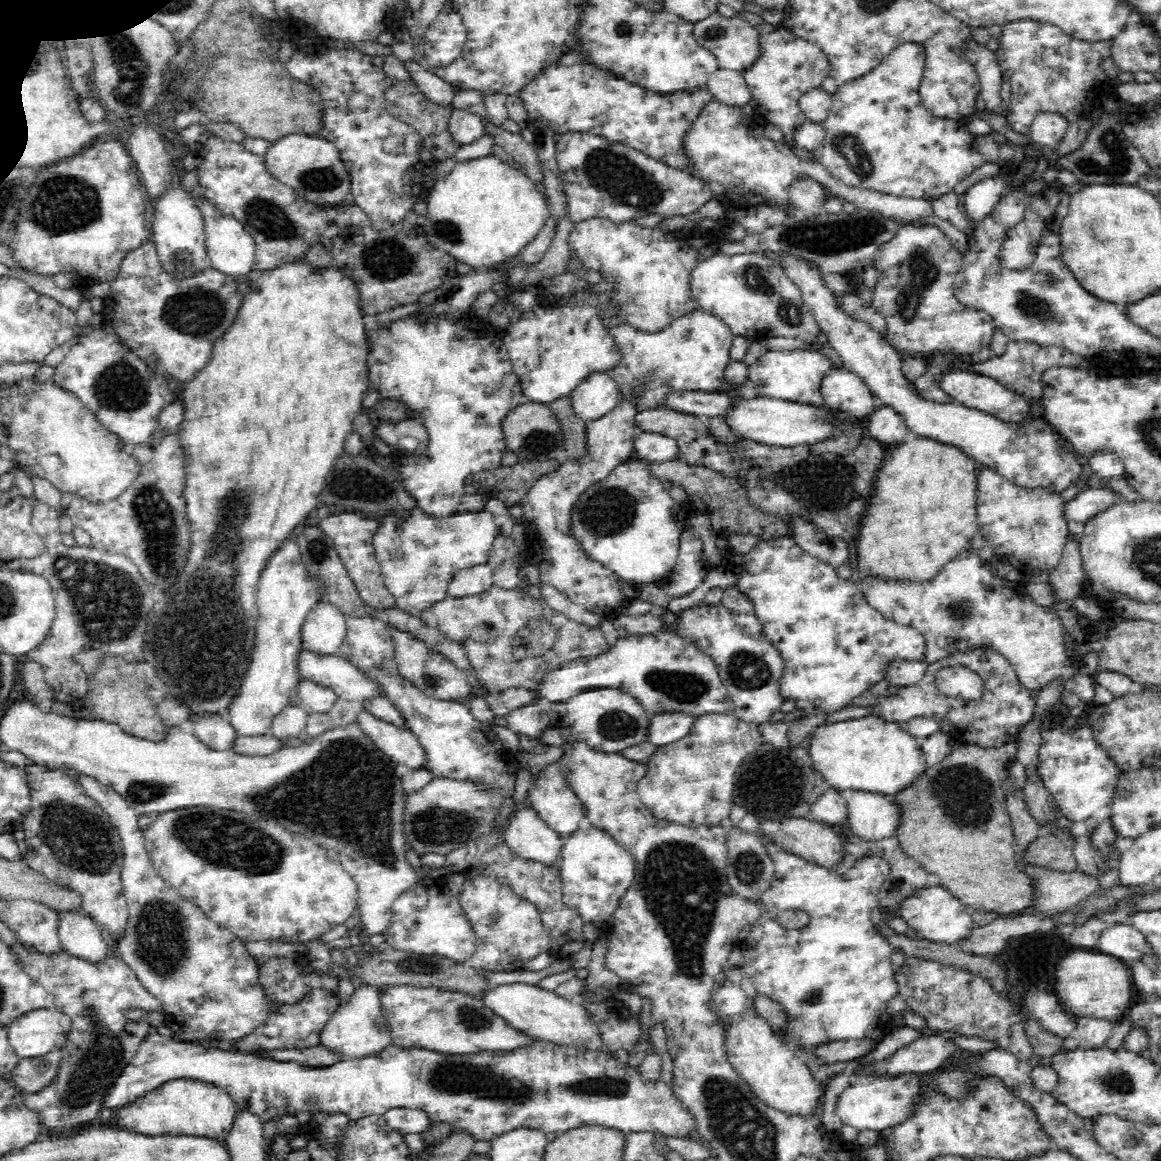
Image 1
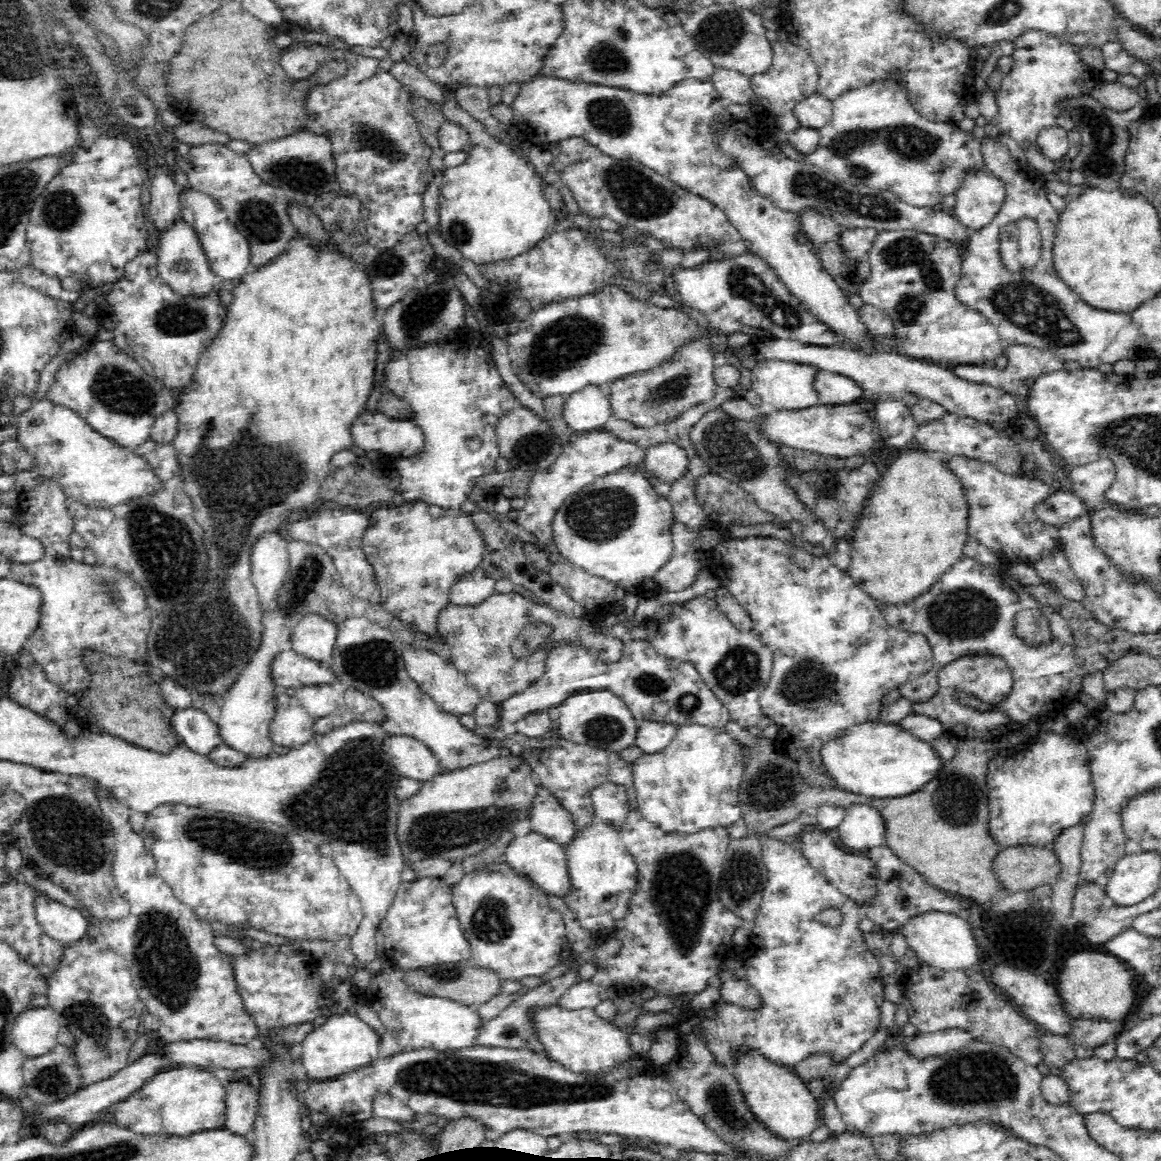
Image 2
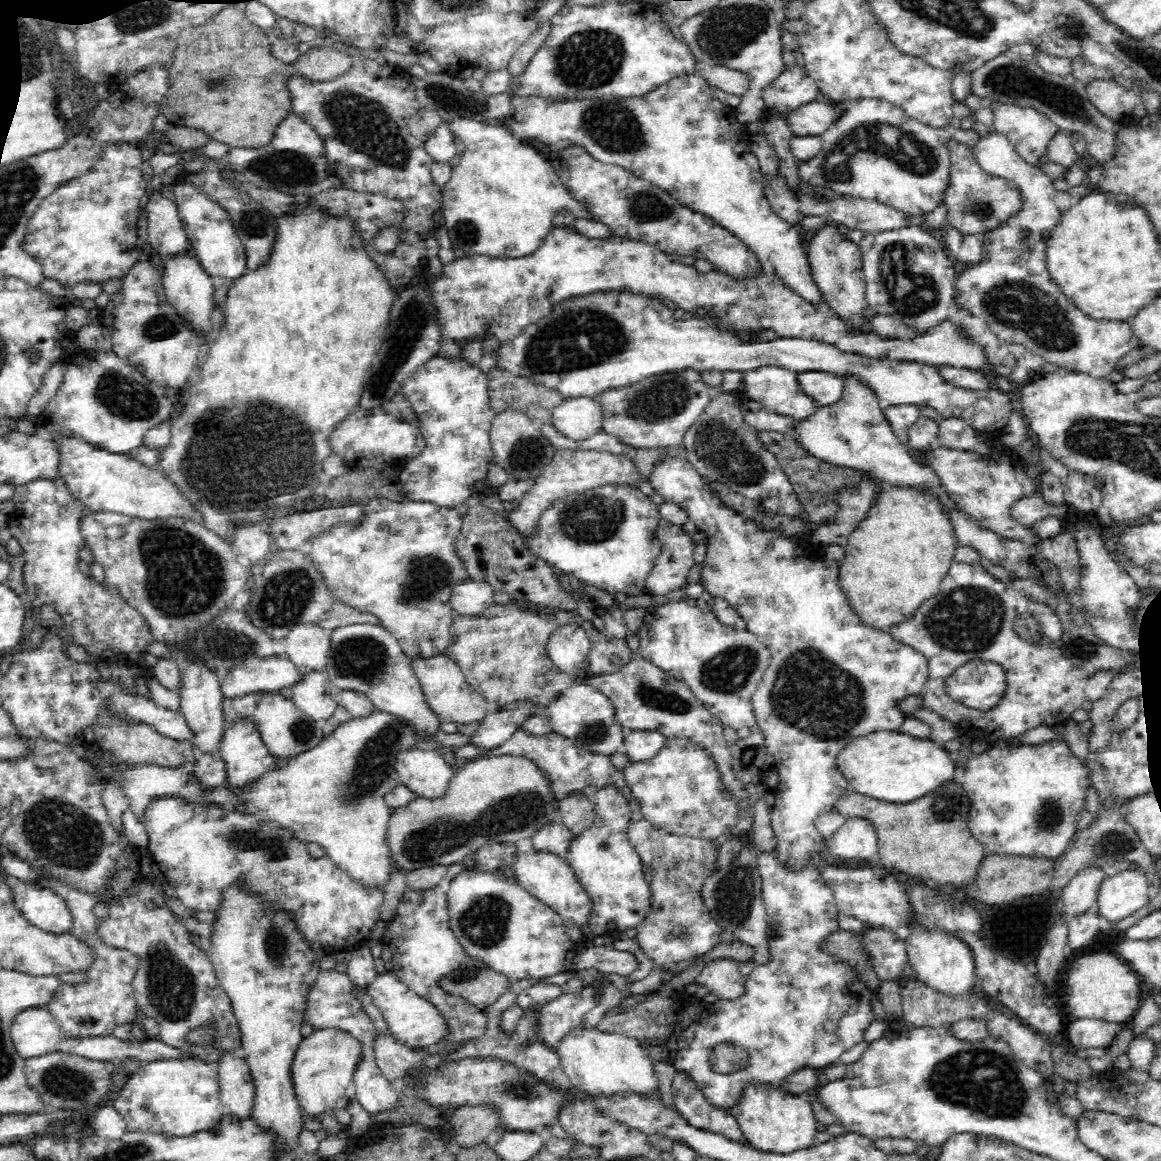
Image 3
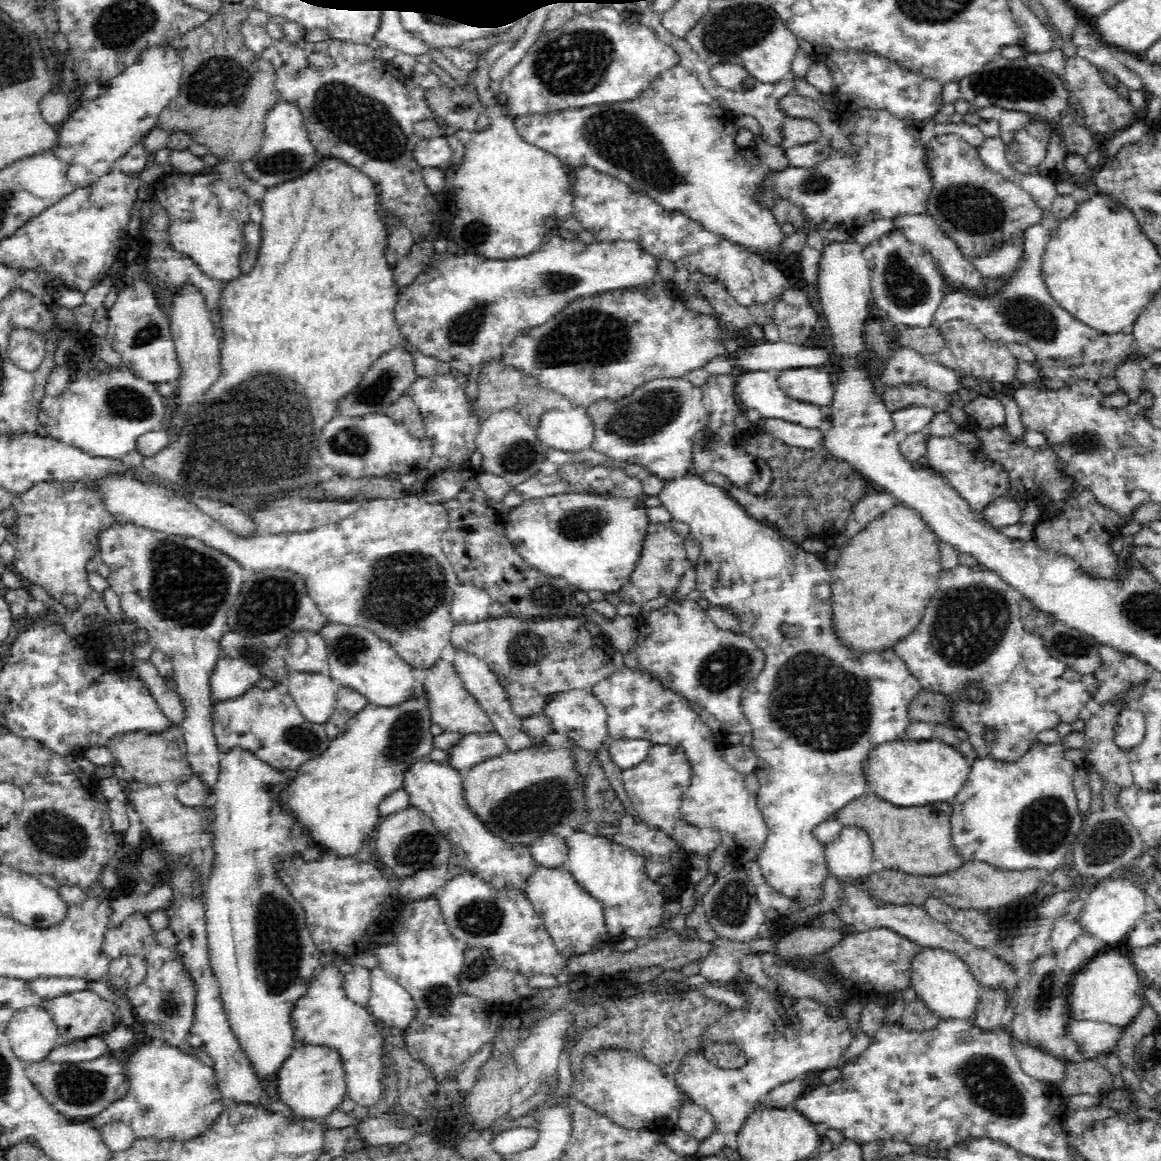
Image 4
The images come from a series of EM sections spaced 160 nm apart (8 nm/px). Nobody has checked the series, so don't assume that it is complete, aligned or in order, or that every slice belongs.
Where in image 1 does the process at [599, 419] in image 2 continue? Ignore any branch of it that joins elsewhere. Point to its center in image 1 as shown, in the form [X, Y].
[599, 394]

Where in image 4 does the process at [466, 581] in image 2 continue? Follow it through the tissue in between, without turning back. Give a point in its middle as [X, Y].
[470, 604]

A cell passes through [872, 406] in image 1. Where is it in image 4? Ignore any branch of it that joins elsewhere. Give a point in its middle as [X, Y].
[810, 385]

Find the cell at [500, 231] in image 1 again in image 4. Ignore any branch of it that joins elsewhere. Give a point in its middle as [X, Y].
[507, 193]

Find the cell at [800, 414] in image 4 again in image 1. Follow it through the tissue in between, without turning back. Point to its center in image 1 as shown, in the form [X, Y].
[797, 375]

